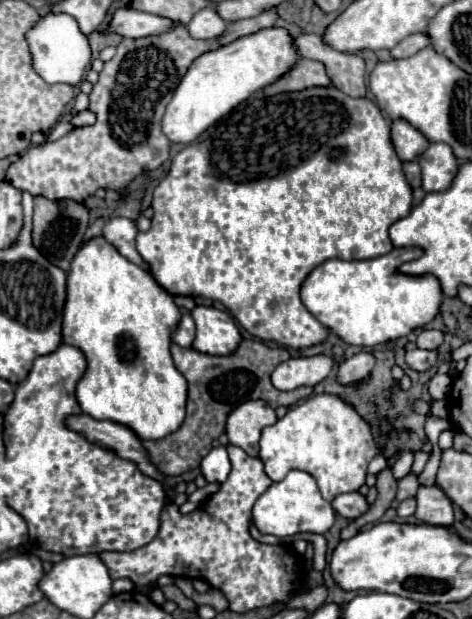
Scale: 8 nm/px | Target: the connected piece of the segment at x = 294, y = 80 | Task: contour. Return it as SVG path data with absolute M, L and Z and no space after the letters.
M300 57L294 67L290 71L286 71L280 79L276 79L276 83L268 85L264 89L266 97L284 93L284 91L302 91L308 87L330 87L332 81L326 75L326 69L320 61L312 61L312 59L304 59Z

